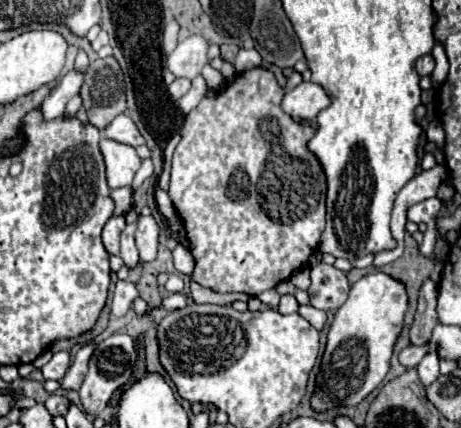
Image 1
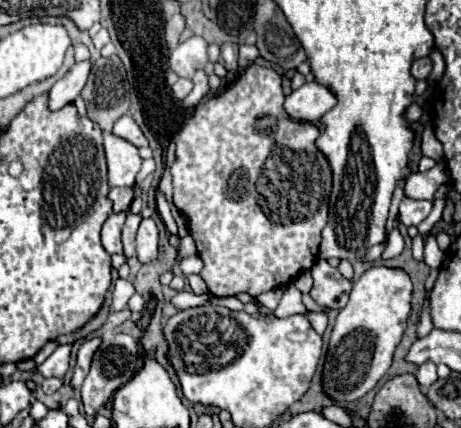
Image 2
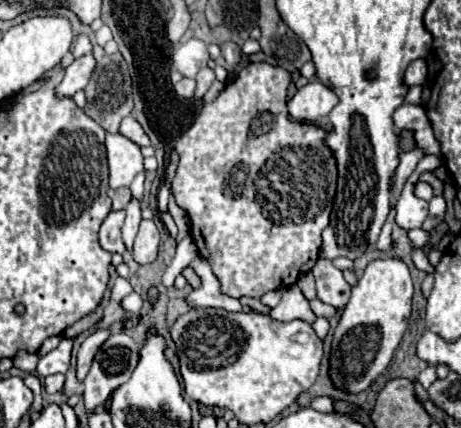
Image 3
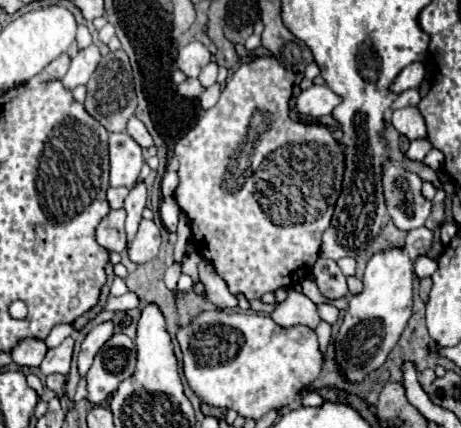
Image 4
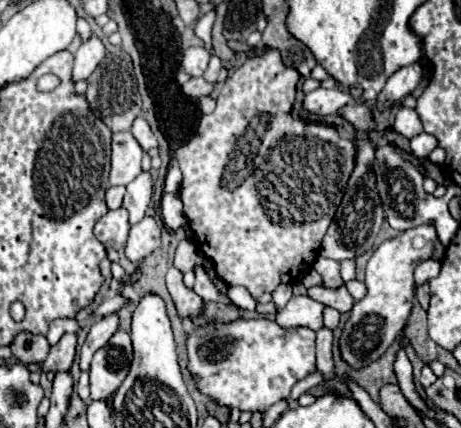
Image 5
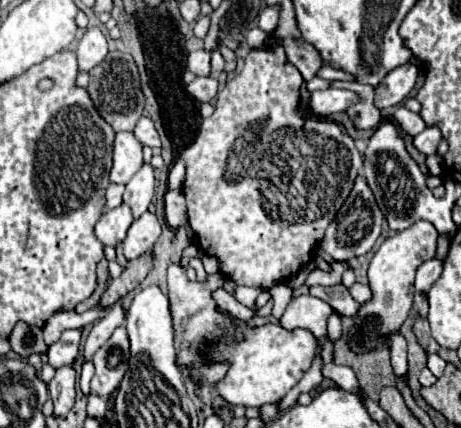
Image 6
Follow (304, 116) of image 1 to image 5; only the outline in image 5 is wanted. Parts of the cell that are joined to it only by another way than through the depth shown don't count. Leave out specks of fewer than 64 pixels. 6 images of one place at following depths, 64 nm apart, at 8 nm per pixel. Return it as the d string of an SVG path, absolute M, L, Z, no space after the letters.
M316 88L308 94L304 94L302 108L316 114L316 116L326 116L326 114L336 114L344 104L354 102L352 96L340 88L326 90L326 88Z

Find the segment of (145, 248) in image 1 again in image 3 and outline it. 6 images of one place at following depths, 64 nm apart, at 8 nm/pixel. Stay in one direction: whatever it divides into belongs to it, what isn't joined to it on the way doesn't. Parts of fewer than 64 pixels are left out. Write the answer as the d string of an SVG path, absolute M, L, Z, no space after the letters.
M142 220L140 232L134 240L134 250L132 250L134 260L138 264L154 262L158 256L158 242L160 242L160 234L158 234L156 224L152 220Z

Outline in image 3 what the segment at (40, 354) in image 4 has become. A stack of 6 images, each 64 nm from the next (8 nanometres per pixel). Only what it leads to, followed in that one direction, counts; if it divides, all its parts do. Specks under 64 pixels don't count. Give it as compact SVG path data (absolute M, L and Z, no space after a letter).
M18 352L14 358L14 366L18 370L26 370L26 372L36 372L36 364L38 364L38 354L30 354L30 352Z

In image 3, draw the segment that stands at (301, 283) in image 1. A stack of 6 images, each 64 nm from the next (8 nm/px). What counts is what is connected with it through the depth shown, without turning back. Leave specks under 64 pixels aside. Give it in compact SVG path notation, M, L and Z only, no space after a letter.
M306 272L304 276L300 276L300 280L296 282L296 286L302 290L302 294L308 298L308 300L314 300L316 298L316 288L314 288L314 276L310 272Z

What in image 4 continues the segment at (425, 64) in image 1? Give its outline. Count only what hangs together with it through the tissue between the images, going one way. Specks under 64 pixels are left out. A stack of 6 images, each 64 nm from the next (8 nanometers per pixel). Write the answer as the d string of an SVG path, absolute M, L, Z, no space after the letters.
M412 62L410 66L406 66L400 74L398 74L398 78L394 80L394 84L392 84L392 92L404 92L404 90L408 90L408 88L418 88L420 86L420 82L424 80L424 74L426 74L426 68L424 68L424 64L422 62Z

